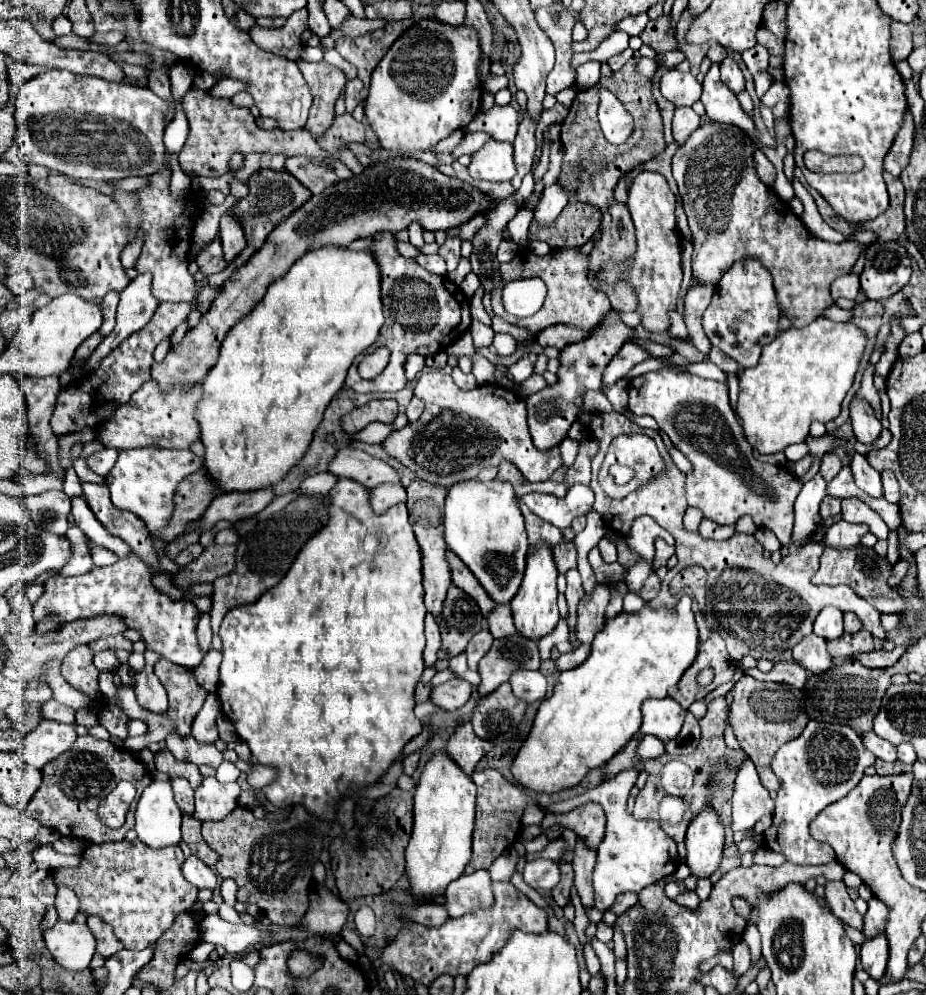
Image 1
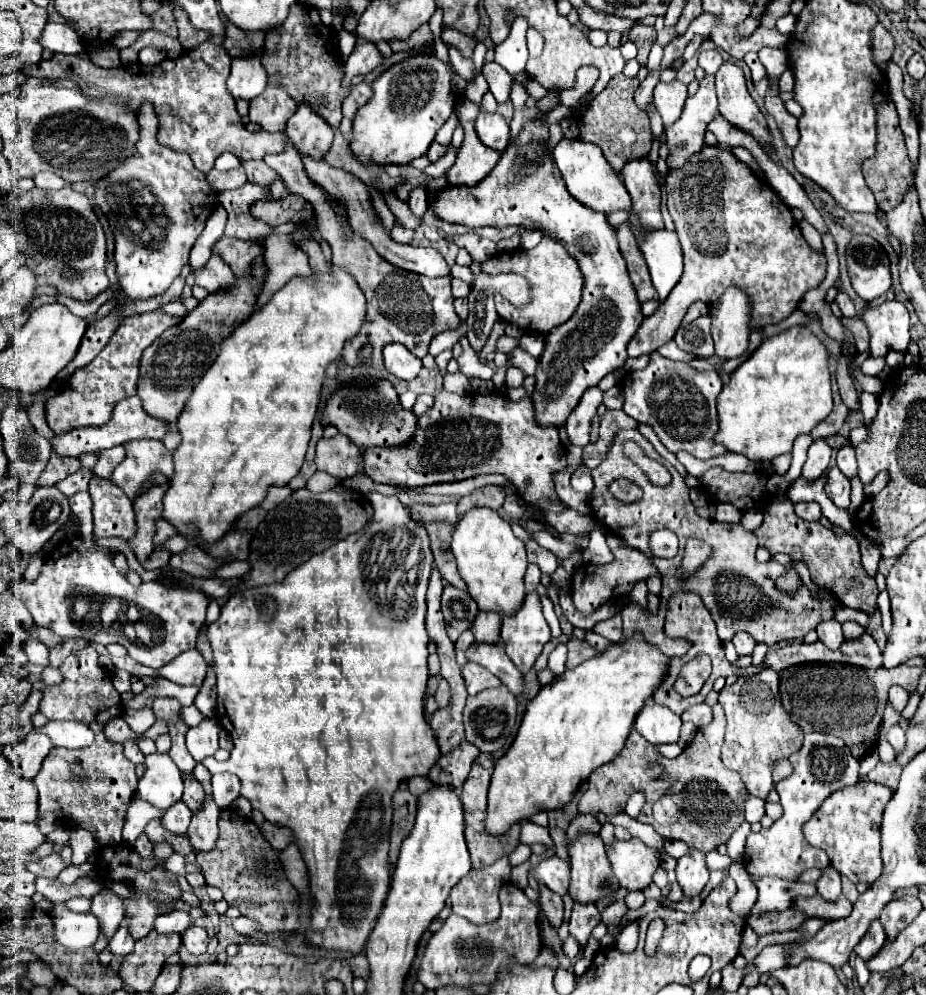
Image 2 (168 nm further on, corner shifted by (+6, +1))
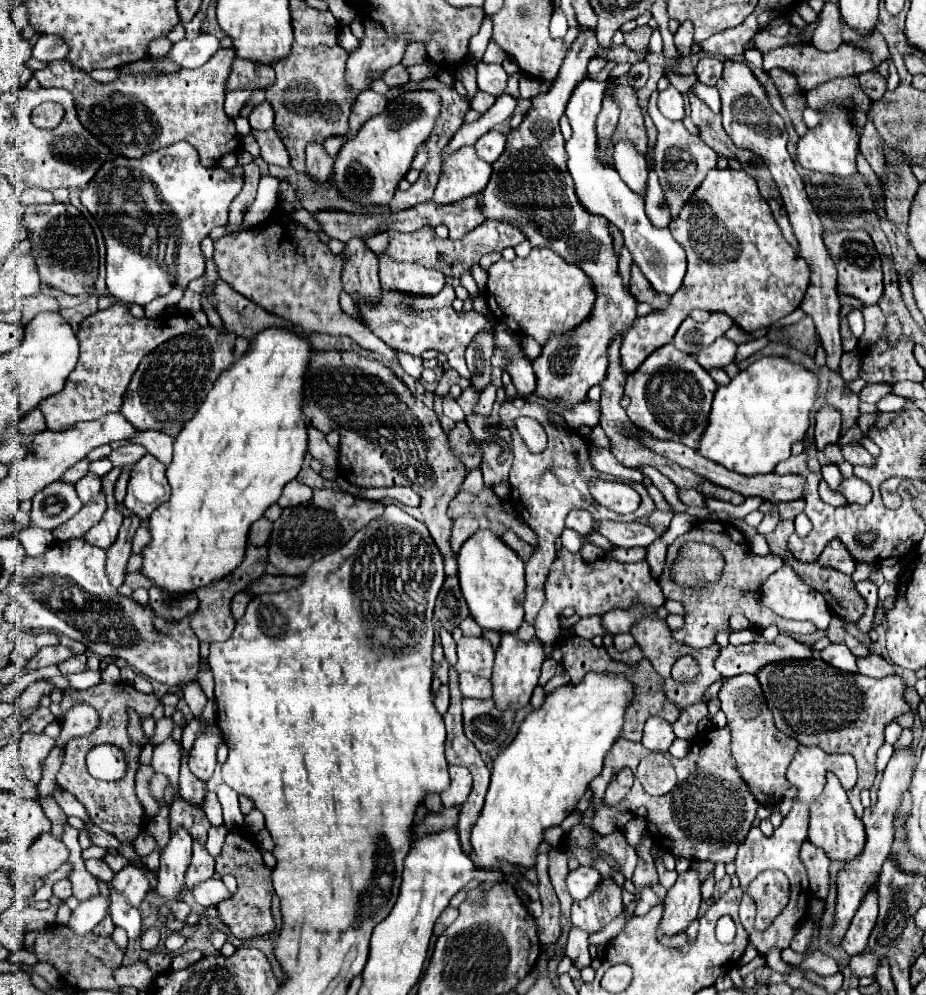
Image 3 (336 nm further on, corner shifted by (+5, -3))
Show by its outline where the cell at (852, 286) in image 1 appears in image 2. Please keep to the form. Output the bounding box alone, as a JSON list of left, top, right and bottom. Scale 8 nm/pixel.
[835,292,857,318]

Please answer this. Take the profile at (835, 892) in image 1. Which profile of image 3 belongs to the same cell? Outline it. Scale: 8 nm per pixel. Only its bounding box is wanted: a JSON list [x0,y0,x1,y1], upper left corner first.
[802,842,830,898]

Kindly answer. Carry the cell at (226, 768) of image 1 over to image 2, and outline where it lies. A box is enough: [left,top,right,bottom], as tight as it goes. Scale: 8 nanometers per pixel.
[213,772,239,810]

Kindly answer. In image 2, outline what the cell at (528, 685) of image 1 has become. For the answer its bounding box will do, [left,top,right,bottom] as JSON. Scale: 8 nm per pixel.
[465,642,525,696]

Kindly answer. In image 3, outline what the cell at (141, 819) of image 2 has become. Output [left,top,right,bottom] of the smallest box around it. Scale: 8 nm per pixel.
[128,709,149,746]

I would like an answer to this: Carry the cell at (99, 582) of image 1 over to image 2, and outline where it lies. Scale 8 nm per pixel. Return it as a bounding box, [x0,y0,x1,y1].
[9,492,209,668]

